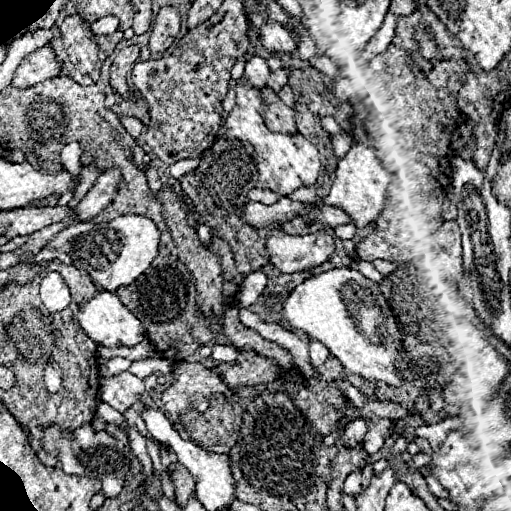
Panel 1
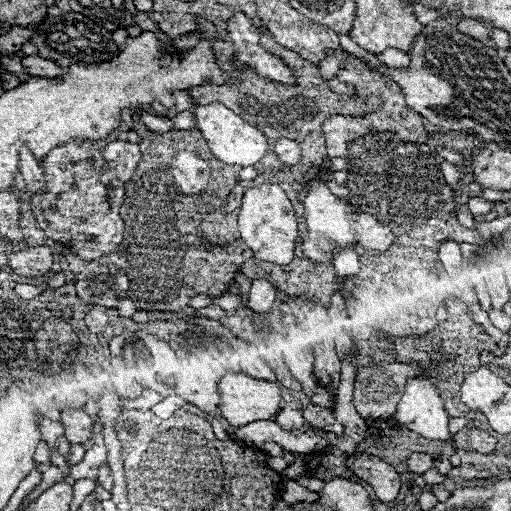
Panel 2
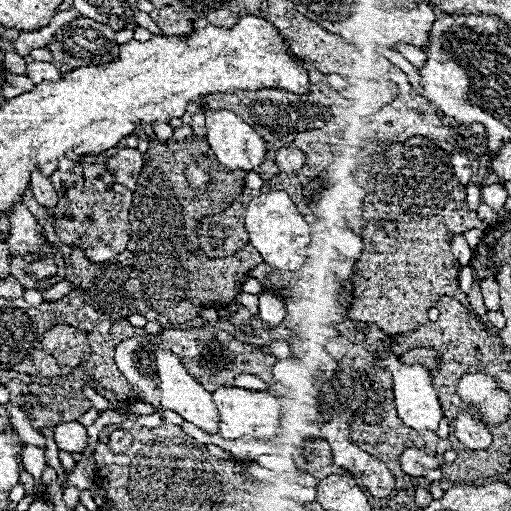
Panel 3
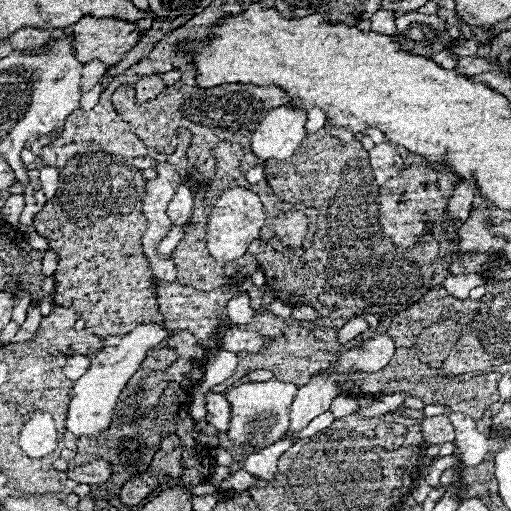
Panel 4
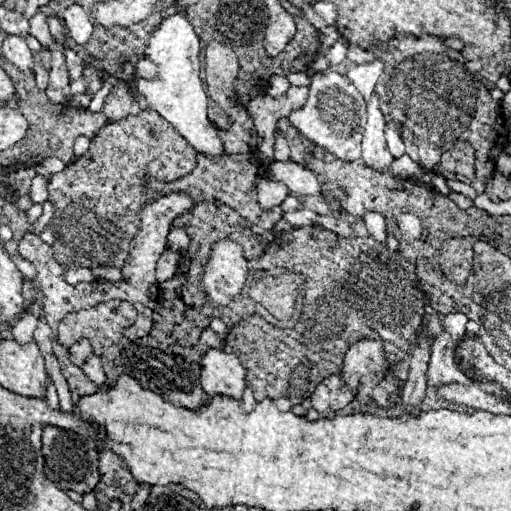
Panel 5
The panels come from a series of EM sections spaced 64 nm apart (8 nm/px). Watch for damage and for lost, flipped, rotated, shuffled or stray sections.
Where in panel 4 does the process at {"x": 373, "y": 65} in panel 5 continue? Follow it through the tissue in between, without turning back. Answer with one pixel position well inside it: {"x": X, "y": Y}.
{"x": 262, "y": 464}

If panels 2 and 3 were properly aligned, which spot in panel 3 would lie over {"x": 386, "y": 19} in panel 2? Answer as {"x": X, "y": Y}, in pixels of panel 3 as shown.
{"x": 394, "y": 8}

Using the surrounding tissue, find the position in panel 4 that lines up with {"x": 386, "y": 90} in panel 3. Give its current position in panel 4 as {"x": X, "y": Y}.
{"x": 123, "y": 98}

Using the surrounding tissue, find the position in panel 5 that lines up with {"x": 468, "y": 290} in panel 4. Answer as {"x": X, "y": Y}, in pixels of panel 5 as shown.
{"x": 460, "y": 326}

